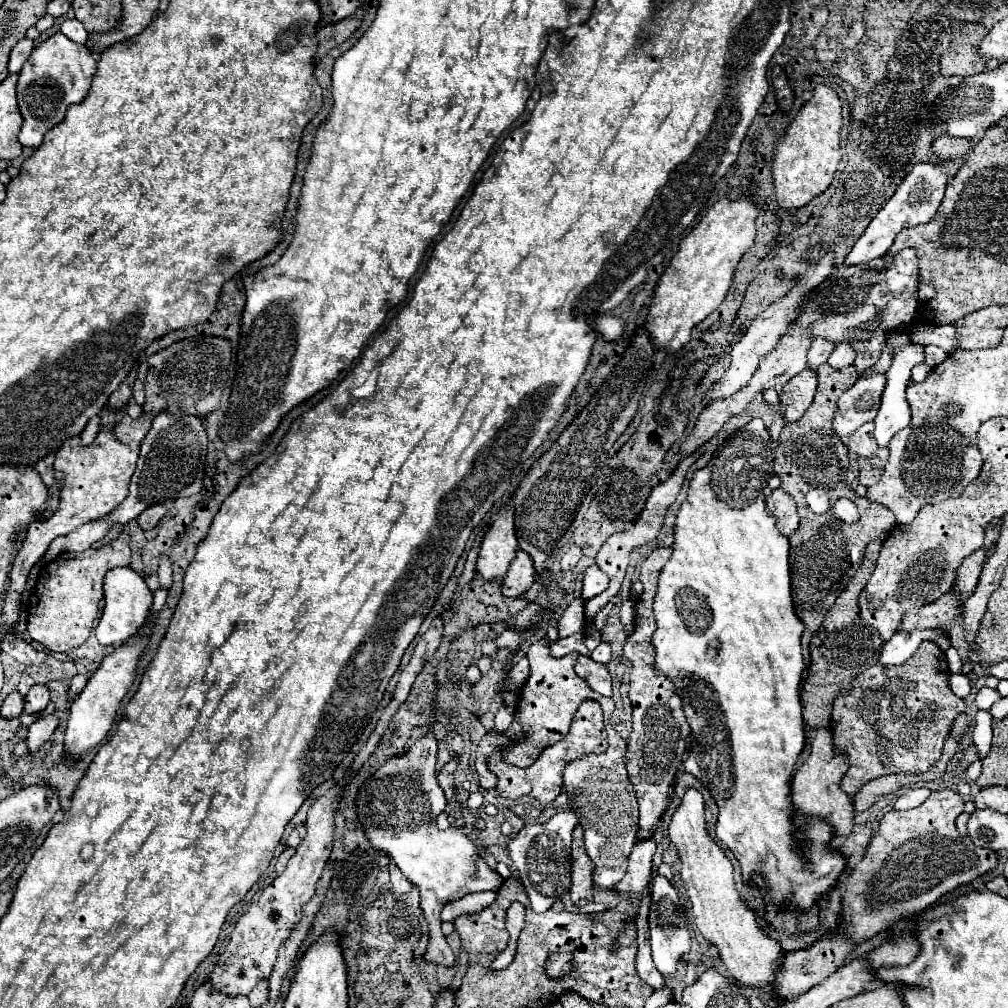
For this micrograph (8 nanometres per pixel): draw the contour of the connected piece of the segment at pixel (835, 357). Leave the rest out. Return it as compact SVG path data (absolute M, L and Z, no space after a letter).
M838 343L836 349L828 357L828 365L832 365L834 369L844 369L844 367L852 365L854 359L856 359L854 349L848 343Z

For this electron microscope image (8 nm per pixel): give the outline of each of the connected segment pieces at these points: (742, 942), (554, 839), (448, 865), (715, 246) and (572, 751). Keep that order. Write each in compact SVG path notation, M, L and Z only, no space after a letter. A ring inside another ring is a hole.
M688 789L680 807L672 815L668 827L670 841L678 847L682 861L682 879L692 901L692 917L698 931L718 947L718 953L726 965L726 971L740 981L744 987L758 987L766 1005L776 1007L780 999L776 999L772 983L780 971L782 949L780 943L770 939L766 933L758 929L756 915L744 903L744 899L736 891L732 863L726 859L722 847L708 835L704 823L704 799L696 789Z
M560 811L546 821L546 825L524 825L522 831L508 843L508 855L514 861L520 879L536 913L548 911L554 901L570 891L572 831L578 825L574 811ZM530 831L530 833L528 833Z
M430 731L412 745L408 755L390 757L360 789L356 814L370 843L376 849L386 851L404 877L420 889L420 905L430 925L430 943L424 961L452 967L456 955L440 931L440 909L448 901L456 901L468 893L496 889L502 883L502 877L488 867L466 833L458 829L438 831L436 817L444 811L446 797L436 781L436 749L438 745Z
M752 195L736 199L722 197L704 213L688 237L682 239L680 249L660 277L648 307L650 321L646 323L646 329L652 333L654 345L678 351L690 341L692 329L720 307L720 295L728 293L728 279L734 279L740 255L744 255L754 243L756 217L758 209Z
M584 701L576 713L576 719L572 721L572 727L570 727L570 733L558 741L556 745L544 749L544 753L536 759L536 763L528 769L520 769L520 767L514 767L510 763L506 763L502 759L502 751L494 751L486 765L488 769L498 777L498 791L502 797L506 799L516 799L516 797L522 797L522 795L532 795L536 797L540 803L552 803L560 791L562 791L562 773L564 773L564 767L572 761L576 761L578 757L582 755L588 755L588 753L604 753L606 751L606 731L604 731L604 723L602 723L602 709L596 701Z

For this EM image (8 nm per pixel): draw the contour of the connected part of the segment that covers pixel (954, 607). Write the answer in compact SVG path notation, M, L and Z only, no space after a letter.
M948 591L934 603L928 603L924 607L914 607L910 609L904 619L900 629L942 629L948 633L951 646L959 653L963 662L969 661L969 651L974 649L978 654L980 648L977 644L969 645L964 637L964 625L962 625L962 609L964 601L960 599L958 591Z

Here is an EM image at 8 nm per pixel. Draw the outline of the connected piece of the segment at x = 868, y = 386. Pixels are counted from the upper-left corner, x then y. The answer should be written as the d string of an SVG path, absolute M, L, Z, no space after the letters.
M874 373L870 377L860 377L840 399L834 415L834 429L848 443L850 433L854 433L866 421L874 421L878 405L884 391L884 373Z

